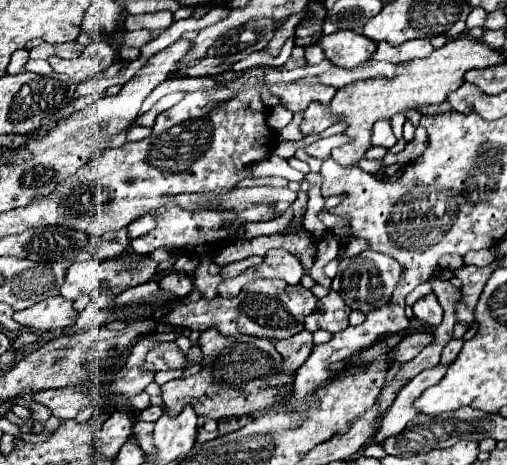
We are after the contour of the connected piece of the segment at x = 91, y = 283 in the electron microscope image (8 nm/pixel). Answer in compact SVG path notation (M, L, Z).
M128 249L128 257L122 253L122 255L118 255L114 259L106 259L106 261L92 259L92 261L74 261L74 263L70 263L68 269L66 269L66 275L64 275L64 283L60 287L60 295L74 301L76 297L90 295L92 291L96 291L100 287L106 287L114 295L118 295L118 293L122 293L130 287L136 287L140 283L146 283L154 277L158 277L158 263L154 263L148 255L140 255L132 249Z

